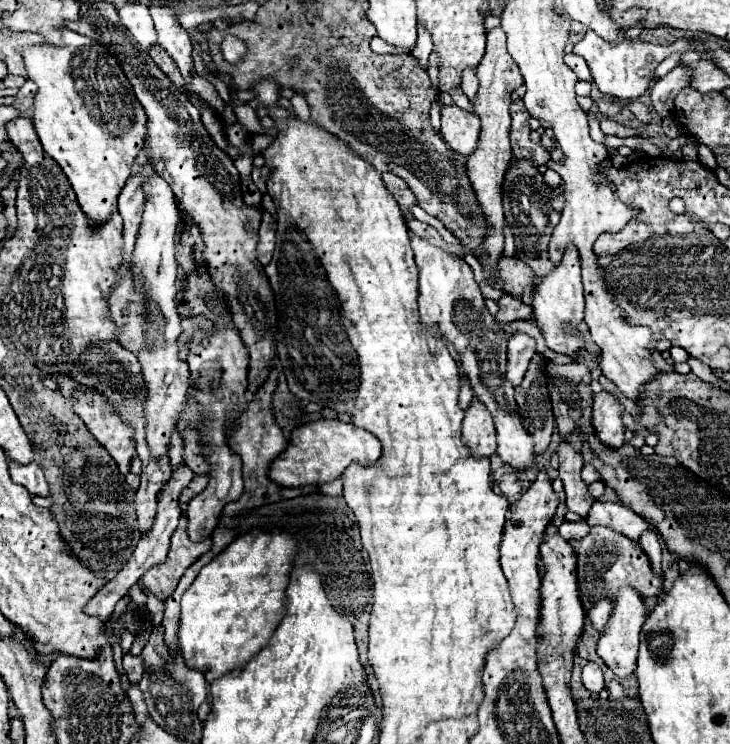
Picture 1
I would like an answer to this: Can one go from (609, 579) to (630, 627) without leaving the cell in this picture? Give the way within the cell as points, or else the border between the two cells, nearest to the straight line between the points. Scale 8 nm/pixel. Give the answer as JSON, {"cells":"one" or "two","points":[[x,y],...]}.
{"cells":"two","points":[[600,633],[607,624],[607,617],[610,615],[615,600],[615,591],[619,587],[633,585],[644,599]]}

